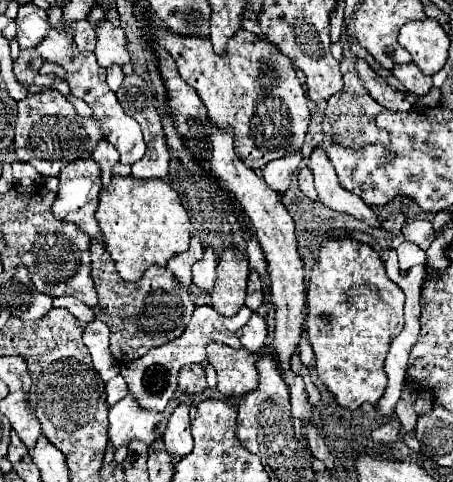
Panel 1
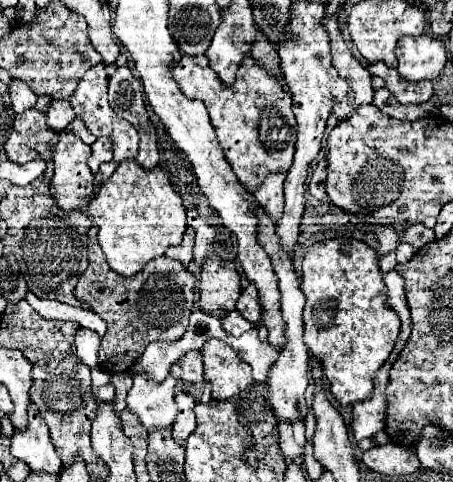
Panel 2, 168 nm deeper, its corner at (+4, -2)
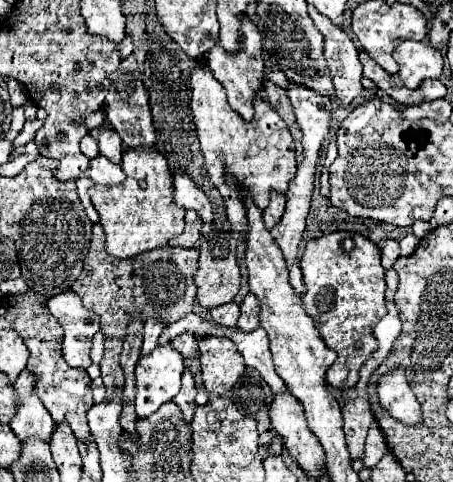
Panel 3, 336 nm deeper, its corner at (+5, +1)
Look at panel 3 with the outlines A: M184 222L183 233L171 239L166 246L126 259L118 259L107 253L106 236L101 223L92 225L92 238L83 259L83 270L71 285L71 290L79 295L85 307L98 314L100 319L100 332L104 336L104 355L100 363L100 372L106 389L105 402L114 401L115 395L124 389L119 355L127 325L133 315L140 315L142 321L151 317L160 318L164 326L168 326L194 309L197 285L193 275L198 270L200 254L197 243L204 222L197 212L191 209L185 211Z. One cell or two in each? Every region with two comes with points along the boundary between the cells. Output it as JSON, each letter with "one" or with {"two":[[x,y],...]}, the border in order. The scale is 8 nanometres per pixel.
{"A":{"two":[[167,243],[182,247],[196,246]]}}

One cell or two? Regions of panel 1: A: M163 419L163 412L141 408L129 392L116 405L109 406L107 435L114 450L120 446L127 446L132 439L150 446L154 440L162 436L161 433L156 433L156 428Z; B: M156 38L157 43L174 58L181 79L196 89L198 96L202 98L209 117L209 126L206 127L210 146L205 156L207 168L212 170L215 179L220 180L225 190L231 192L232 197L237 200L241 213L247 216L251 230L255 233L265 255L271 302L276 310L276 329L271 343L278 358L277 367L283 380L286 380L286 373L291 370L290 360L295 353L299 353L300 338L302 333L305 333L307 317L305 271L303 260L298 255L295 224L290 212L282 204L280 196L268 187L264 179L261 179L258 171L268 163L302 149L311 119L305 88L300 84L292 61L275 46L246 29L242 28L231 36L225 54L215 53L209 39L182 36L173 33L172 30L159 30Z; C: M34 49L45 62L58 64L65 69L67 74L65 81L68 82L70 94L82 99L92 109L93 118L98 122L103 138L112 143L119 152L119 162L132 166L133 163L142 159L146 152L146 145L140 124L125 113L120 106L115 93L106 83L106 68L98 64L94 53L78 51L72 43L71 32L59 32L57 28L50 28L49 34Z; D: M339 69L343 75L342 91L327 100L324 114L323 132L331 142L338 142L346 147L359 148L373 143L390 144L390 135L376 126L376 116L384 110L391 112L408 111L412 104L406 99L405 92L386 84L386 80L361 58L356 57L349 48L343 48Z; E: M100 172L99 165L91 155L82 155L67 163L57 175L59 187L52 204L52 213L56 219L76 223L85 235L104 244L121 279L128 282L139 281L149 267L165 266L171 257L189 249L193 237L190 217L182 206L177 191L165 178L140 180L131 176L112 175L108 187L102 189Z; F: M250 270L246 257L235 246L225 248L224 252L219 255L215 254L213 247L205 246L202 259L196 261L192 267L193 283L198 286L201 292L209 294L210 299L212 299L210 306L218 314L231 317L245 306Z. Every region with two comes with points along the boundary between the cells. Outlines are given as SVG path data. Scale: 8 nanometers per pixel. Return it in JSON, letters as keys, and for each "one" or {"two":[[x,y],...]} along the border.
{"A":"one","B":{"two":[[209,122],[220,128],[229,128],[232,131],[233,152],[247,166],[257,171]]},"C":"one","D":{"two":[[357,59],[356,71],[361,83],[367,92],[385,109]]},"E":{"two":[[102,189],[99,192],[94,215],[103,243]]},"F":{"two":[[218,255],[216,257],[215,280],[209,294]]}}

